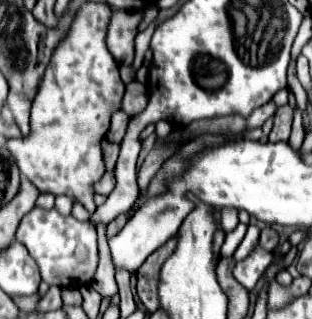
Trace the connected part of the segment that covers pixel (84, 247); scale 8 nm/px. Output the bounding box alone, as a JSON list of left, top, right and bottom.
[17,207,99,287]

